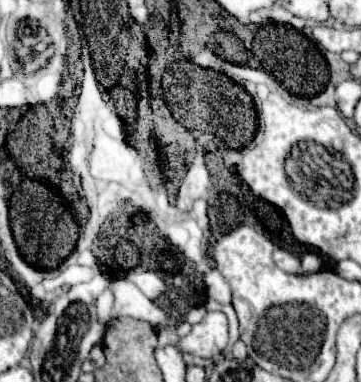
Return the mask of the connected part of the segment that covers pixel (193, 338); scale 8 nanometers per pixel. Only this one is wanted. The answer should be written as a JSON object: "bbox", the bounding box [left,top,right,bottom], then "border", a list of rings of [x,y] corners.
{"bbox":[180,311,228,357],"border":[[[208,311],[206,317],[192,325],[192,331],[180,339],[180,349],[194,355],[194,357],[216,357],[222,353],[222,349],[228,345],[228,319],[222,311]]]}

